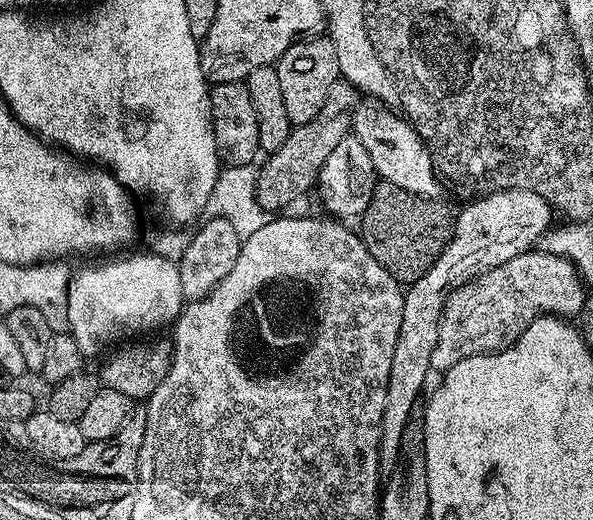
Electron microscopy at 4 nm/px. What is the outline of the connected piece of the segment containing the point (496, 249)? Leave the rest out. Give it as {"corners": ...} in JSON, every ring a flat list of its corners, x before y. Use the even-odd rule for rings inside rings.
{"corners":[[511,188,506,191,490,191,484,197,474,198,474,203,469,203,460,212,456,212,453,220,453,235,447,241,443,253,431,265,430,269,419,279,410,284,405,291,403,322,399,329,399,338,395,345,395,354,391,361,391,374,388,377,386,404,381,418,381,444,379,445,379,465,382,476,389,474,397,467,401,459,401,442,405,439,405,429,409,417,413,411,415,401,418,399,421,389,431,373,431,353,437,343,440,319,445,303,455,290,470,283,472,280,491,270,492,267,503,265,503,261,511,261,511,257,519,257,524,251,530,250,538,242,538,239,550,229,555,212,549,206,549,202,539,193,531,193,519,188]]}

